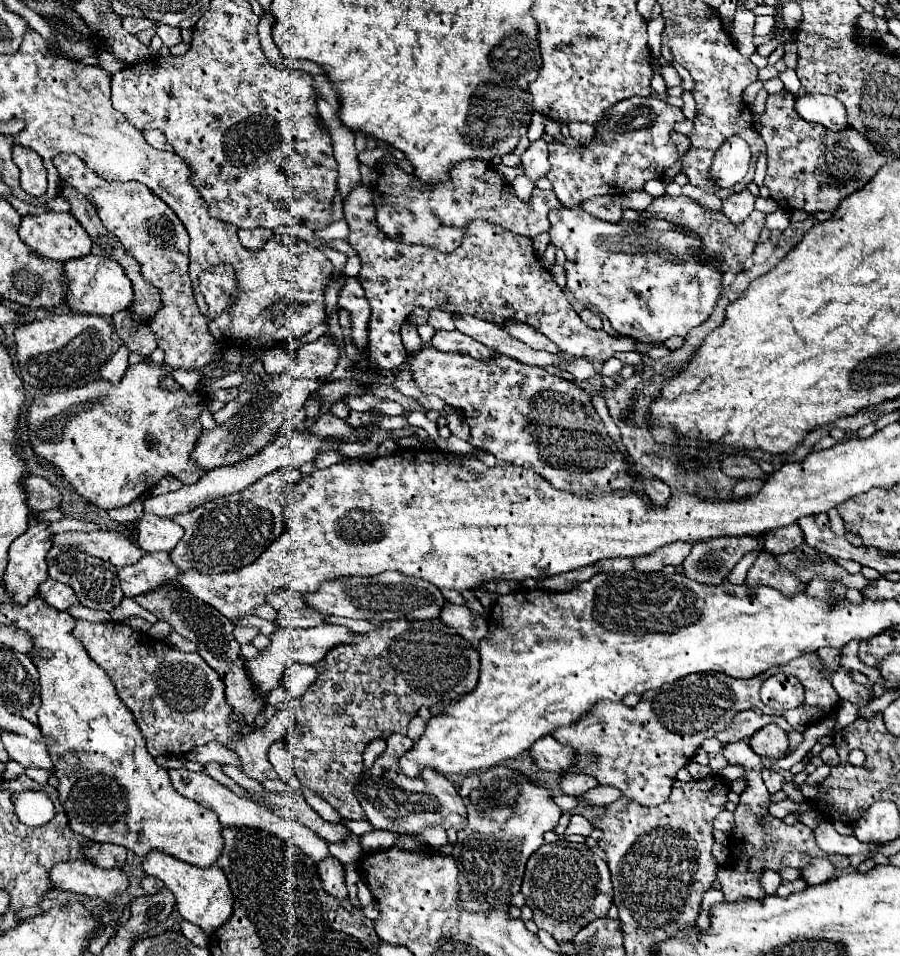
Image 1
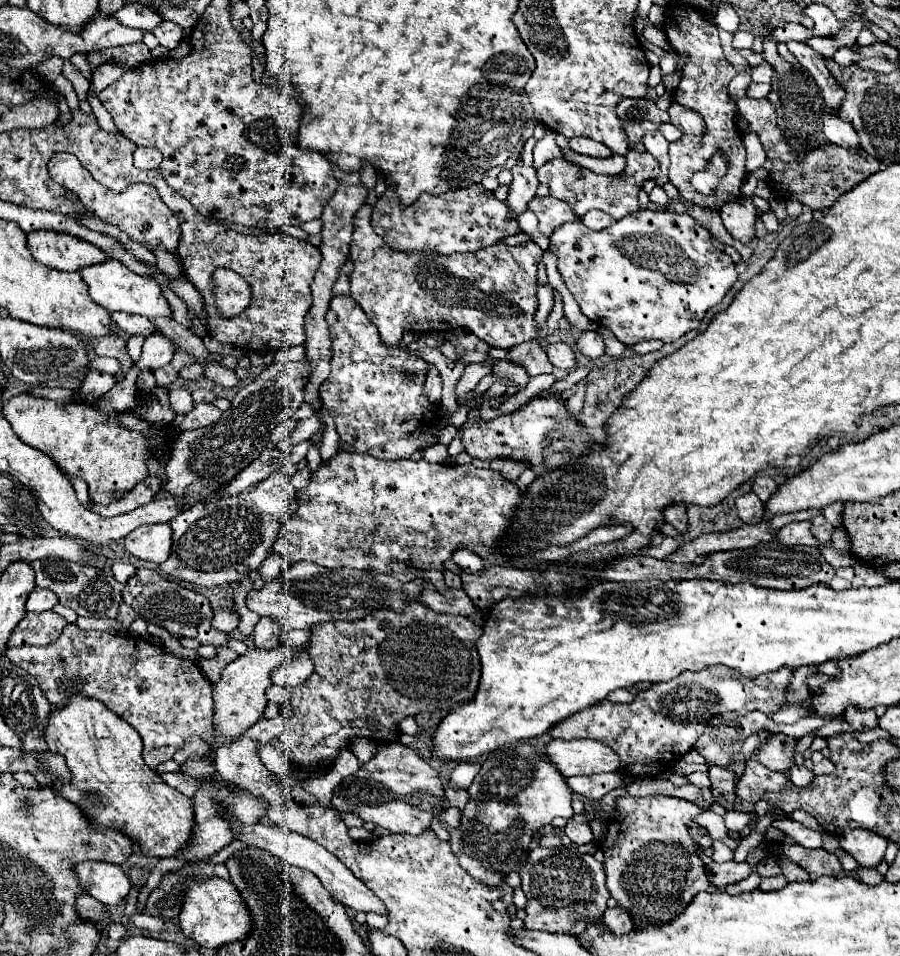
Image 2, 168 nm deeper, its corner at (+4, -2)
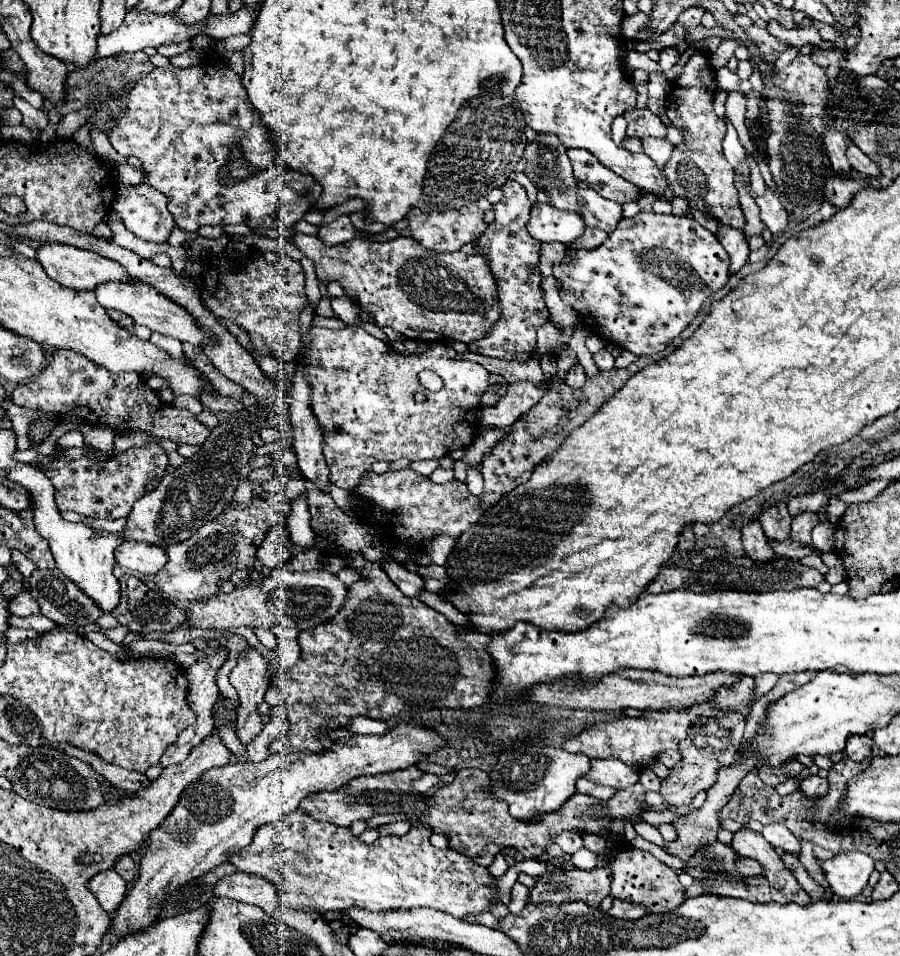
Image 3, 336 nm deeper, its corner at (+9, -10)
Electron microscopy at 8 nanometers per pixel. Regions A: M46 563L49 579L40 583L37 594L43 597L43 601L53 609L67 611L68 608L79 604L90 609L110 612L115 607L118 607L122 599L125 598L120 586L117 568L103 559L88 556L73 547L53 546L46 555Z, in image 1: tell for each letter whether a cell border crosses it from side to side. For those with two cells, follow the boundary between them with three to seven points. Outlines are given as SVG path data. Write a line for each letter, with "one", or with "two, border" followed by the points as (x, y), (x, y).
A: two, border (49, 578), (67, 584), (79, 603)

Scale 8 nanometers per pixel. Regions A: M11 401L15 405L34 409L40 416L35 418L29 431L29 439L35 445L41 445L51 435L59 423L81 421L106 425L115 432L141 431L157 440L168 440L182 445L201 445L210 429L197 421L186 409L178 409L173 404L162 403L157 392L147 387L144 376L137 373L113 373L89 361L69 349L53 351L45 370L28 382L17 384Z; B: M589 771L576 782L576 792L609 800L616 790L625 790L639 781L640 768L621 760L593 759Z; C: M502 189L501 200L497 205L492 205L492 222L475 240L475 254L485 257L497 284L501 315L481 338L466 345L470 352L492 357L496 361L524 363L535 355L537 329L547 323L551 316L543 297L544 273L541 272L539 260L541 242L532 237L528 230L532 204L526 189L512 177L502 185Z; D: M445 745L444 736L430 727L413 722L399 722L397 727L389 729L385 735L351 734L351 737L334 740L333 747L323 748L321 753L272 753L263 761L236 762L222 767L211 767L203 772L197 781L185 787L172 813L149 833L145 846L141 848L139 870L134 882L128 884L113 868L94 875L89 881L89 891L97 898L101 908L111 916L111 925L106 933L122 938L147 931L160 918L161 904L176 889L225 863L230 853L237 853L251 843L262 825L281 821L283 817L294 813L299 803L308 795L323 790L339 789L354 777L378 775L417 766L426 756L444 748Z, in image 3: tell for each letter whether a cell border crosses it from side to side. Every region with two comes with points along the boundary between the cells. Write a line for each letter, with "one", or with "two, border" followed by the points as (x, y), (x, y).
A: one
B: two, border (584, 777), (600, 783), (616, 789)
C: one
D: two, border (130, 884), (124, 898), (111, 914)

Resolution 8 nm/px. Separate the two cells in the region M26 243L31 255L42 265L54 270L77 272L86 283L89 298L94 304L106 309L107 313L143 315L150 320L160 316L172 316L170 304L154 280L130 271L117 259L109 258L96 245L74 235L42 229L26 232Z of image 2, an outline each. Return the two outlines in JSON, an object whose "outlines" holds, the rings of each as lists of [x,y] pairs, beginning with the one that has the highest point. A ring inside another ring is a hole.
{"outlines":[[[[39,229],[26,232],[26,243],[31,255],[42,265],[59,271],[77,272],[108,258],[96,245],[58,231]]],[[[108,257],[102,263],[80,268],[77,270],[77,273],[86,283],[89,298],[94,301],[94,304],[106,309],[107,313],[123,312],[126,314],[143,315],[150,320],[160,316],[172,316],[170,304],[164,298],[165,296],[158,284],[154,280],[151,281],[147,276],[138,275],[130,271],[128,267],[125,267],[117,259]]]]}

